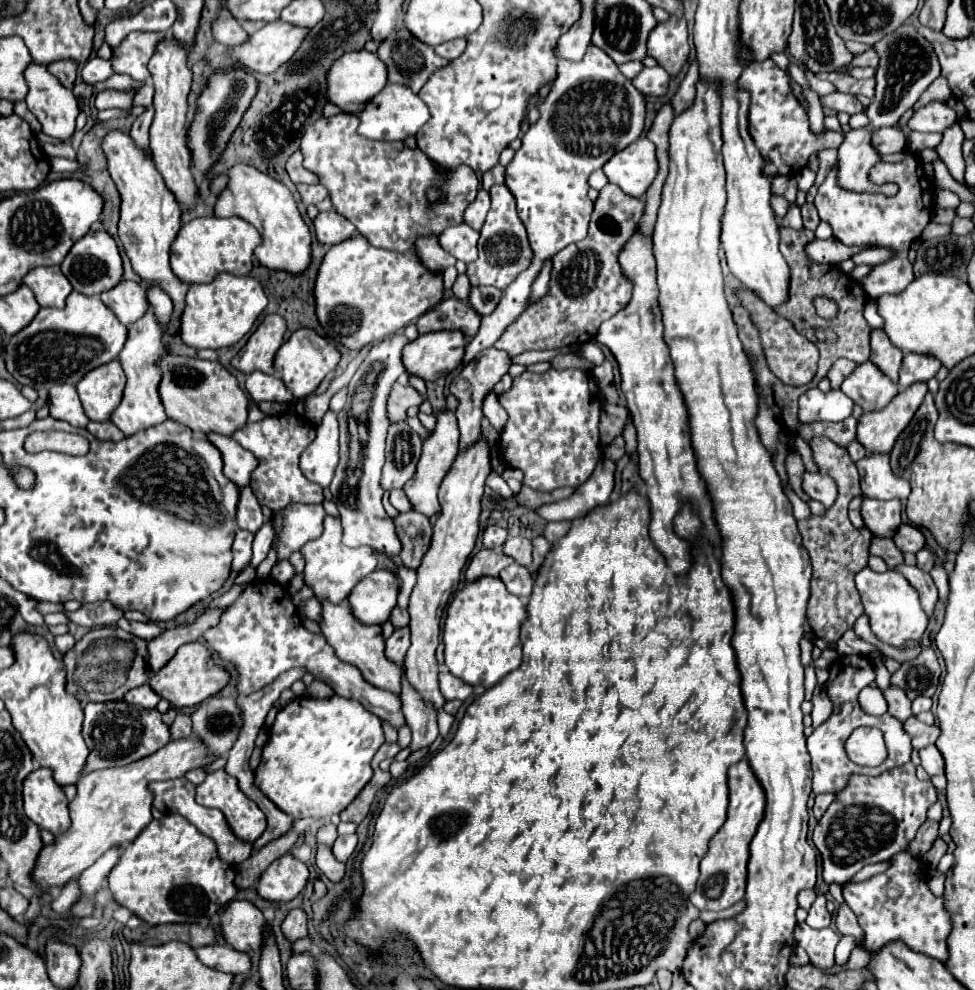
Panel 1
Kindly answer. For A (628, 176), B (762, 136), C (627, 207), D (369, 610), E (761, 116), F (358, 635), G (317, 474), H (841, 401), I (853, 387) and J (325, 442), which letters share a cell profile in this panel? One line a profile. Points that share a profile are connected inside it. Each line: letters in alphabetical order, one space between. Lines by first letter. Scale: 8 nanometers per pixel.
A
B E
C
D
F
G J
H
I

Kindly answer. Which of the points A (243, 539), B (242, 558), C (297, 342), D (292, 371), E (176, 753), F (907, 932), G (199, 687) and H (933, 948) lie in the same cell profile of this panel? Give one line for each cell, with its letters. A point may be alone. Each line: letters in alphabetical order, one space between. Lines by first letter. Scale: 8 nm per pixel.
A B
C D
E
F H
G

